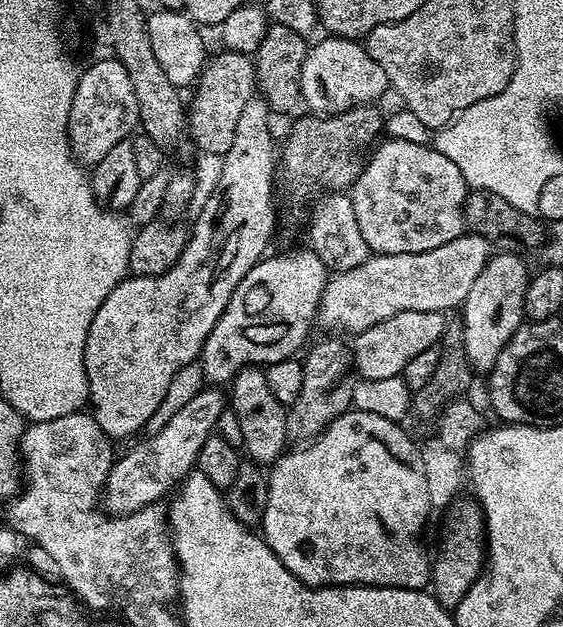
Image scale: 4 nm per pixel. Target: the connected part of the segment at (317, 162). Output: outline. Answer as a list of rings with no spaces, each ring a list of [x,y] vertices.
[[[363,105],[358,108],[357,114],[354,110],[343,112],[341,115],[318,116],[314,113],[304,114],[304,119],[299,119],[291,127],[287,135],[287,144],[281,147],[281,171],[300,184],[306,179],[331,179],[334,180],[336,188],[347,189],[354,183],[361,170],[360,164],[355,164],[355,147],[367,147],[371,149],[376,146],[377,140],[385,131],[385,115],[378,111],[378,106]]]

